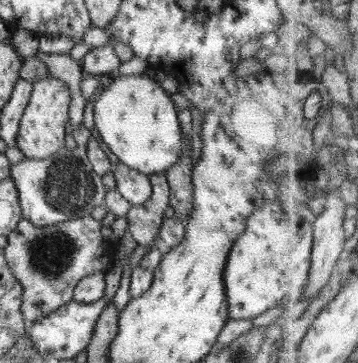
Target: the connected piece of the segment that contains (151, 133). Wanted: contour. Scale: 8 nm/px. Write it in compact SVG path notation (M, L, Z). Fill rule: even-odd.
M144 74L115 75L108 87L99 90L98 98L93 104L93 119L103 142L116 154L119 162L141 173L165 174L178 162L183 152L183 133L178 121L178 109L174 107L171 95L164 91L160 83Z

